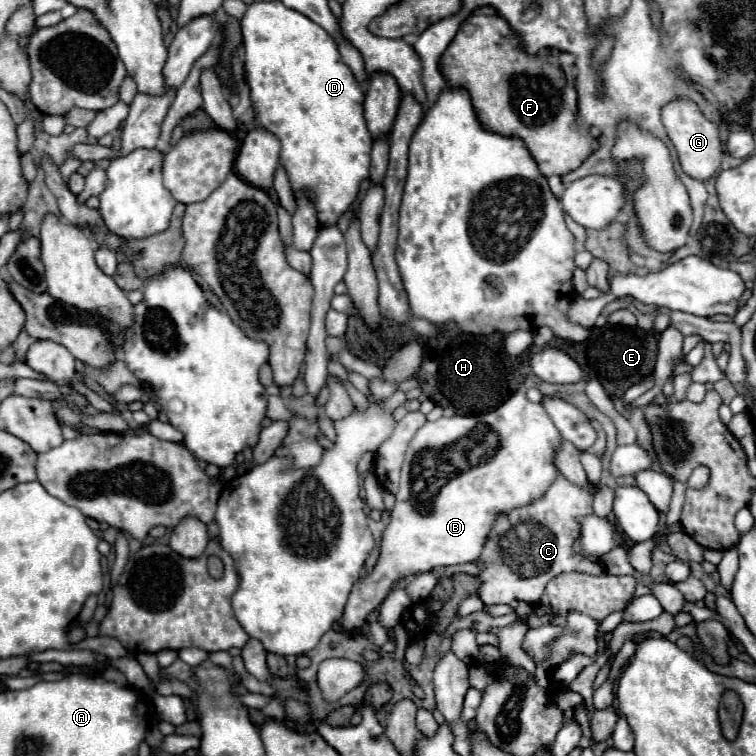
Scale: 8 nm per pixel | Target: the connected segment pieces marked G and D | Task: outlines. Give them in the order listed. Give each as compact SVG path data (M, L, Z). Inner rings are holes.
M677 99L669 105L665 105L663 107L663 125L667 129L667 135L669 135L671 143L677 149L681 169L689 177L693 177L697 181L707 181L707 179L717 175L717 171L721 167L721 161L723 161L723 155L725 155L723 145L721 145L717 127L699 113L697 105L693 105L691 101L685 101L685 99Z
M255 1L247 5L241 19L243 49L245 49L245 81L249 85L253 103L253 127L273 133L281 141L281 165L287 173L295 199L299 191L307 191L315 203L317 219L321 227L331 227L353 205L359 193L359 185L369 177L371 143L373 137L367 131L363 119L363 91L341 61L339 47L323 27L295 9L285 7L281 1Z

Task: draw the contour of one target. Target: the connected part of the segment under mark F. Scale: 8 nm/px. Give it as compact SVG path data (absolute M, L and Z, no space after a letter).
M499 15L467 17L445 49L439 69L447 87L469 91L477 119L487 131L523 139L541 175L565 175L577 169L597 149L597 139L591 139L589 131L577 123L569 105L563 101L565 75L557 59L553 55L527 55L507 21Z

